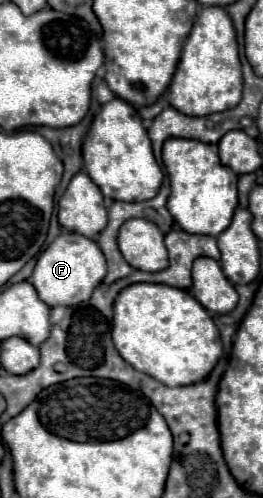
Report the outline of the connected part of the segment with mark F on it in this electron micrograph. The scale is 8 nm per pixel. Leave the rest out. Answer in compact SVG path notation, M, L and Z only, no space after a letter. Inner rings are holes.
M62 231L38 257L30 283L34 285L38 297L48 307L58 307L58 305L70 307L86 301L96 289L96 285L104 279L104 275L106 275L106 259L102 257L102 251L98 249L96 241L82 237L78 233Z

